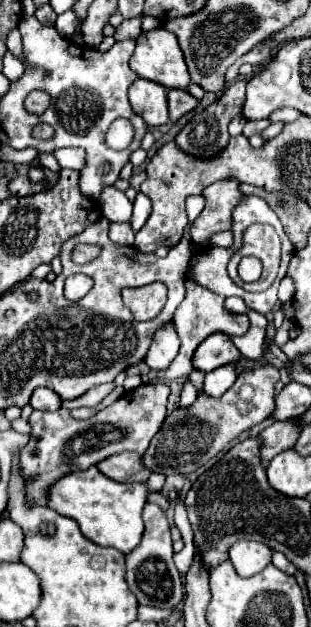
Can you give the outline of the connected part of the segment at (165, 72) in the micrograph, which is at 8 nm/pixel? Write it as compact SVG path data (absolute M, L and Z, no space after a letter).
M163 27L137 37L137 47L129 65L139 77L157 81L167 89L187 89L191 85L177 37Z

